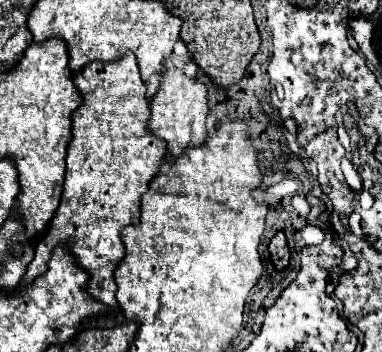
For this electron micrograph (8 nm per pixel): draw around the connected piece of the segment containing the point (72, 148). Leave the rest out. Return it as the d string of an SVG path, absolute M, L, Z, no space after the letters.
M125 52L125 56L113 62L89 62L75 74L73 82L83 94L83 104L73 112L73 140L67 150L61 204L49 222L45 238L35 248L35 258L19 288L43 274L53 248L67 242L77 262L91 276L89 286L93 286L93 296L107 306L117 306L113 272L125 256L121 230L139 222L139 200L159 170L167 144L147 128L151 116L147 86L133 52Z

